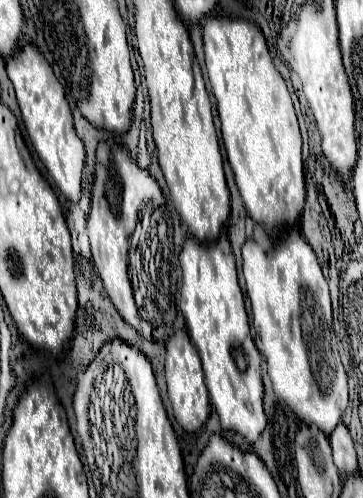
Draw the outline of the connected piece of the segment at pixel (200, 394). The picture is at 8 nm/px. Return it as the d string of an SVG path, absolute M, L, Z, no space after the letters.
M177 331L169 341L167 341L167 355L165 355L165 377L167 377L167 391L169 391L169 399L173 403L173 411L175 411L175 419L177 423L193 433L199 431L207 419L209 419L209 411L211 411L211 403L209 403L209 393L203 381L203 371L201 371L201 359L197 355L197 349L193 347L187 331Z

